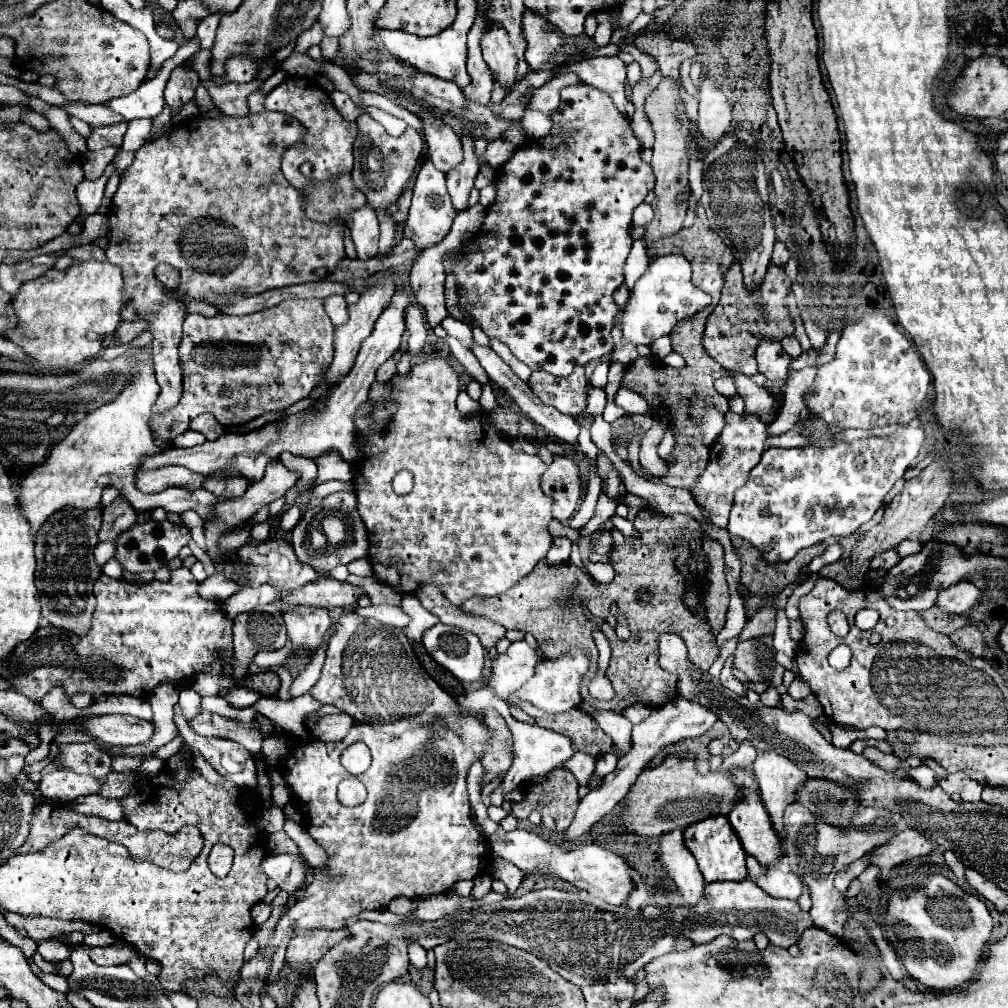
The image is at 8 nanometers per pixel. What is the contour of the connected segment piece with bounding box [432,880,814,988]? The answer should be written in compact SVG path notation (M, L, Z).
M742 880L742 882L712 882L706 886L704 896L700 898L698 906L688 908L672 908L664 912L658 906L646 906L640 912L632 912L628 906L612 906L606 904L600 898L592 898L592 904L588 902L590 896L580 896L574 892L562 892L556 888L544 888L544 890L534 890L524 896L510 896L502 902L496 902L492 906L484 906L480 910L468 912L468 914L454 914L448 916L448 920L438 920L432 924L432 948L448 942L448 940L496 940L526 952L532 952L534 956L540 956L540 960L548 962L554 972L558 972L562 978L576 986L586 986L586 984L598 984L598 982L616 982L618 976L636 976L638 970L642 970L650 960L672 952L674 942L678 936L686 936L694 944L710 942L722 934L732 936L736 940L748 940L756 932L764 932L772 944L780 948L790 948L796 944L802 936L804 930L812 928L814 922L808 912L800 910L798 902L794 900L778 900L768 896L764 890L756 888L752 880Z

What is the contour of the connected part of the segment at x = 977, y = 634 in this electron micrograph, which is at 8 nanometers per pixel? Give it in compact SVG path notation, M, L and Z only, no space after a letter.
M966 624L960 630L956 630L954 634L950 634L950 640L954 642L954 646L958 650L970 652L972 656L982 656L984 648L986 648L982 632L976 626L972 626L972 624Z

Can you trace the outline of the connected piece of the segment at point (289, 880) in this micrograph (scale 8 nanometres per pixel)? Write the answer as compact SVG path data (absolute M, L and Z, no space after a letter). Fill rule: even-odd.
M278 854L278 856L266 856L262 862L262 870L284 892L288 892L288 896L294 896L306 878L308 866L306 866L306 860L302 856Z

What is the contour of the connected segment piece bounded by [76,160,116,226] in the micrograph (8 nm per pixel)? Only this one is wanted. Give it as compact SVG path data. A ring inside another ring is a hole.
M114 160L106 166L104 174L98 178L98 180L84 180L78 184L76 188L76 196L78 196L78 202L82 206L82 214L78 218L80 226L84 224L84 220L90 216L90 214L96 214L98 208L102 206L102 198L104 198L104 186L108 182L108 178L116 172L116 166L114 166Z

